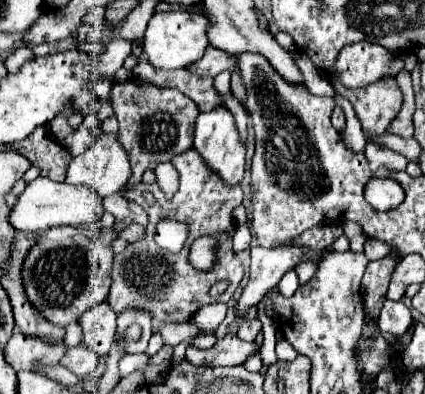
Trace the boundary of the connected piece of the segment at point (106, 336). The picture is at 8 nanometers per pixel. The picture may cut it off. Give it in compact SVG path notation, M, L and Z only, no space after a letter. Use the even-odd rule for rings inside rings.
M108 302L90 308L88 312L84 312L84 316L80 316L78 322L84 332L82 344L88 344L88 348L98 354L110 350L110 344L116 336L116 312L112 312Z

